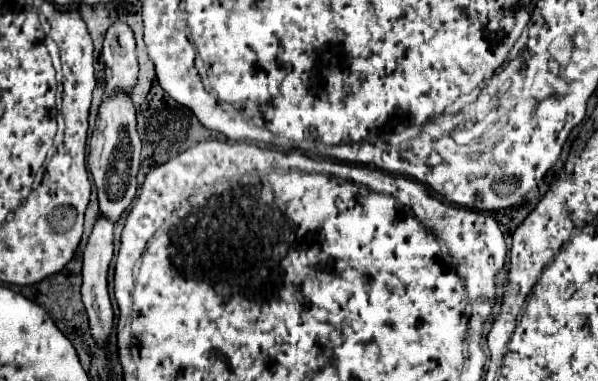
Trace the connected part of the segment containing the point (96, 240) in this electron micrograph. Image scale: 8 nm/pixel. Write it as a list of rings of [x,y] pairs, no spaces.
[[[98,214],[92,234],[88,238],[86,250],[84,250],[84,266],[82,266],[82,280],[84,280],[82,282],[82,300],[86,306],[88,320],[90,320],[90,332],[98,344],[106,342],[110,328],[112,328],[112,316],[114,316],[110,296],[108,296],[108,268],[110,268],[110,260],[114,254],[112,230],[114,230],[114,224],[110,222],[110,218],[106,218],[104,214]]]

